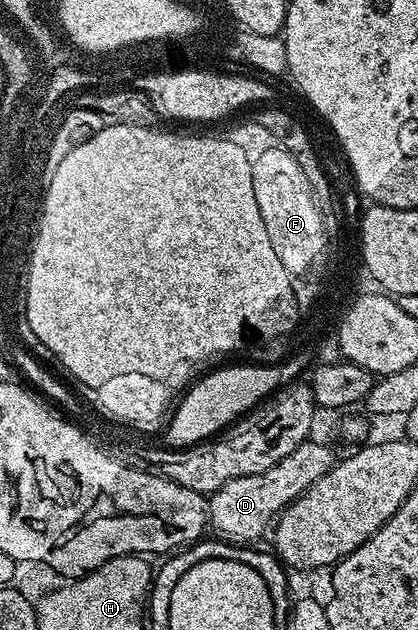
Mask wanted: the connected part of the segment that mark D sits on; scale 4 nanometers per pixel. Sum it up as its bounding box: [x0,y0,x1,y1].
[209,439,337,543]

